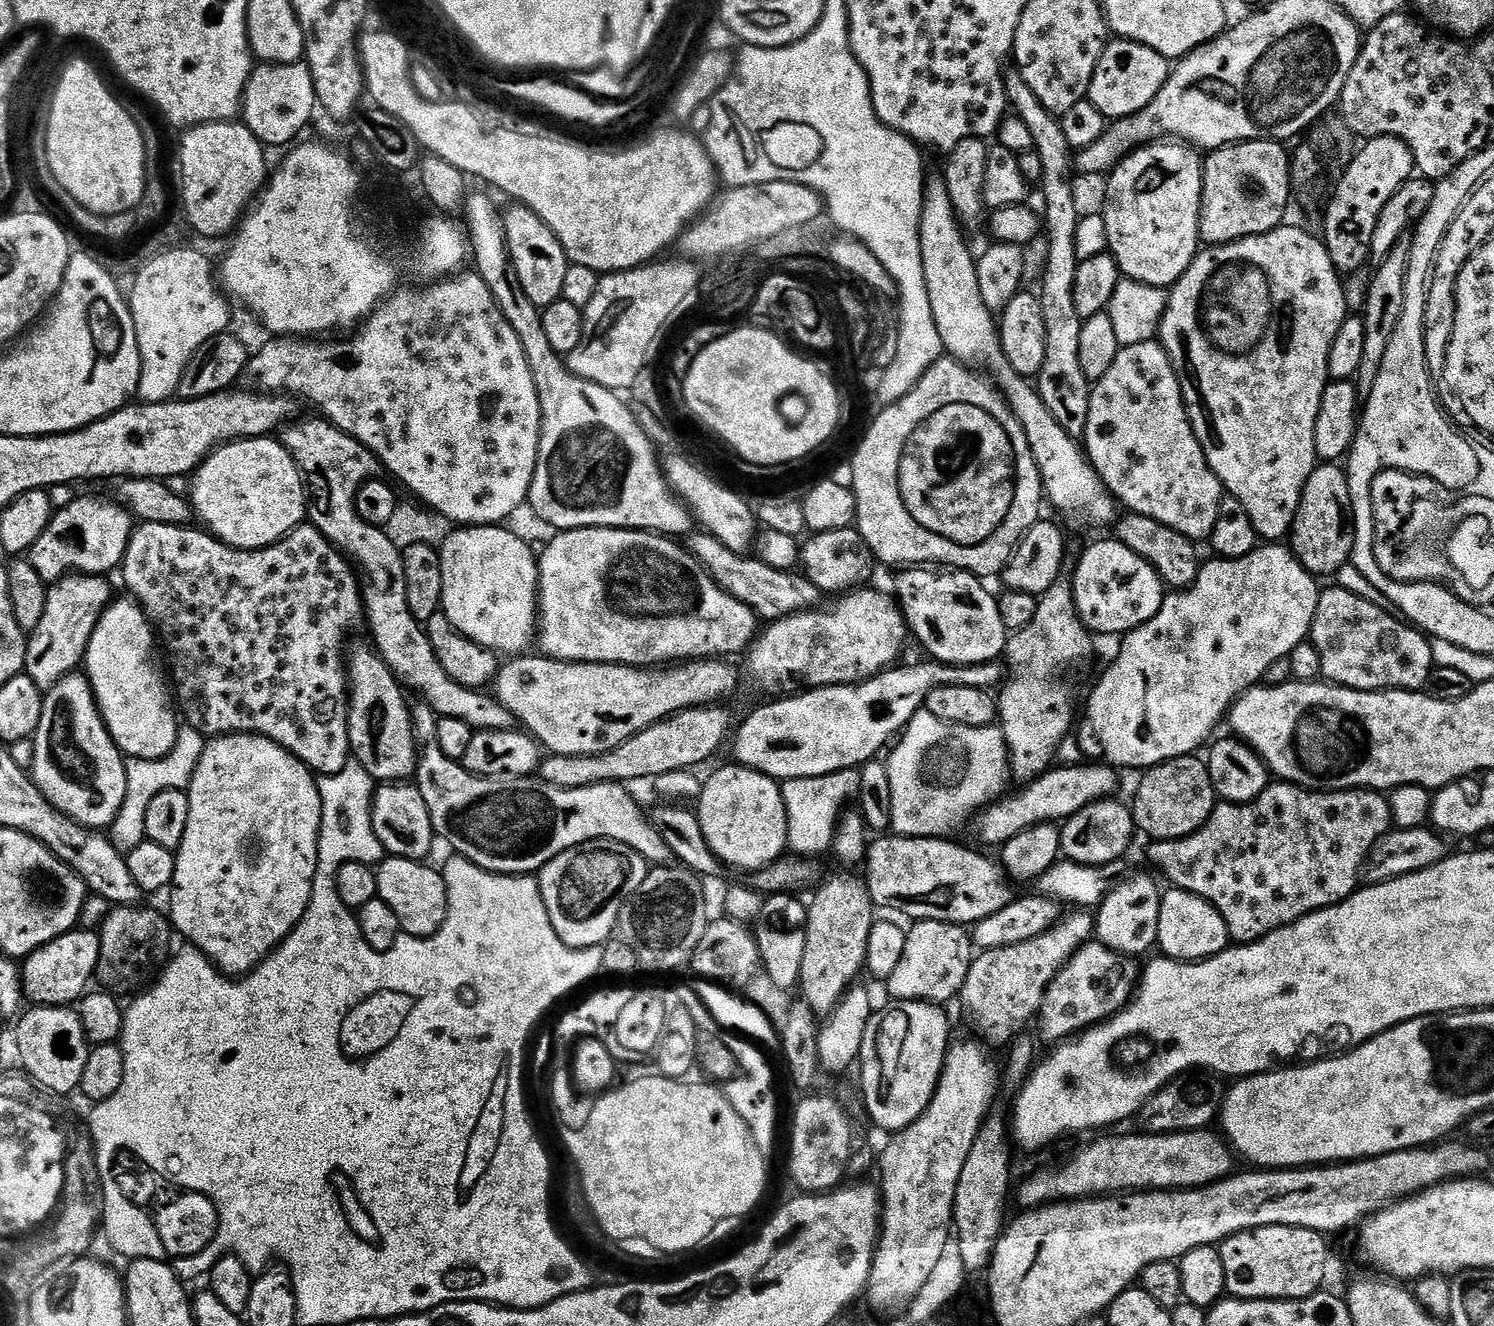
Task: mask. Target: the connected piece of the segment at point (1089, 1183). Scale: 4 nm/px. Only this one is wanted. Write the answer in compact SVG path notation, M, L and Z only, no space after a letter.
M1197 1130L1195 1132L1165 1132L1163 1136L1150 1136L1147 1134L1135 1134L1136 1136L1108 1136L1108 1135L1112 1135L1112 1134L1101 1135L1101 1136L1104 1136L1101 1138L1101 1140L1096 1140L1093 1142L1093 1144L1088 1144L1085 1146L1085 1148L1078 1149L1077 1152L1074 1153L1073 1156L1070 1157L1069 1160L1066 1161L1065 1164L1061 1166L1061 1168L1044 1168L1041 1170L1041 1172L1036 1172L1033 1174L1033 1176L1026 1177L1025 1180L1021 1182L1021 1184L1019 1181L1018 1192L1019 1192L1019 1188L1020 1188L1020 1204L1021 1204L1019 1207L1024 1210L1031 1210L1034 1208L1043 1208L1044 1205L1046 1205L1046 1204L1054 1204L1057 1202L1063 1202L1065 1200L1082 1200L1085 1198L1099 1198L1102 1196L1110 1196L1113 1194L1127 1194L1129 1192L1143 1192L1145 1190L1183 1190L1185 1188L1205 1188L1205 1186L1207 1186L1207 1184L1215 1184L1217 1180L1225 1179L1225 1177L1227 1177L1229 1175L1229 1173L1231 1173L1233 1171L1233 1168L1232 1168L1233 1153L1230 1151L1229 1145L1227 1143L1225 1143L1225 1141L1223 1139L1221 1139L1221 1137L1219 1135L1217 1135L1218 1137L1216 1137L1215 1134L1212 1133L1212 1130Z

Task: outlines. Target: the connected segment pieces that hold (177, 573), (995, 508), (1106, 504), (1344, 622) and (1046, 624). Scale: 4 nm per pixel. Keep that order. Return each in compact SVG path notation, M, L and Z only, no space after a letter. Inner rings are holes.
M311 522L301 524L283 540L279 540L277 544L272 544L269 548L256 548L252 552L232 548L217 540L207 531L201 530L199 527L196 527L197 529L192 527L183 524L141 523L133 531L122 565L125 586L133 592L129 593L148 615L163 647L165 644L169 654L172 655L170 680L174 685L174 696L178 701L179 711L182 713L187 727L198 730L206 738L235 736L237 734L265 736L267 740L273 740L278 746L282 746L290 754L294 754L301 762L308 765L313 773L320 776L338 774L350 762L348 747L349 693L346 691L346 660L342 655L345 651L344 631L356 619L360 620L362 616L362 584L353 565Z
M976 412L976 418L974 418L976 426L964 426L964 428L960 428L960 432L958 432L958 428L950 426L950 422L952 422L950 418L932 418L932 420L934 422L928 422L930 426L934 426L934 430L932 428L928 430L930 438L926 440L926 430L922 428L920 434L912 440L908 452L902 452L902 456L906 456L904 464L902 464L902 490L904 490L904 498L908 502L908 506L904 506L904 510L908 516L914 516L914 520L920 520L928 528L942 532L946 536L952 536L952 544L960 544L962 550L970 550L970 548L976 550L976 548L984 546L986 540L992 538L1002 528L1006 518L1010 516L1010 510L1012 510L1014 500L1016 500L1018 476L1020 476L1018 474L1018 458L1020 458L1018 448L1010 446L1010 434L1007 427L998 423L990 412ZM942 432L946 432L944 436L958 432L958 438L960 438L958 442L960 442L962 452L964 452L962 460L972 460L972 462L962 462L962 464L970 464L970 468L964 468L964 472L954 480L952 478L940 478L940 464L934 464L936 454L940 452L942 446L956 446L956 442L950 442L948 438L942 440Z
M929 179L920 219L922 270L926 274L926 294L930 294L930 310L934 310L934 322L938 322L938 334L942 334L945 353L969 366L985 364L989 368L987 371L998 383L1004 399L1024 427L1028 445L1034 454L1034 462L1040 471L1040 481L1044 483L1047 503L1052 503L1068 519L1067 527L1104 528L1108 523L1111 525L1118 516L1116 497L1109 492L1094 470L1077 437L1066 434L1066 430L1058 426L1054 414L1046 410L1046 402L1042 402L1039 391L1033 385L1031 388L1028 385L1031 383L1019 376L1010 362L1006 362L1006 354L1000 345L998 320L986 306L986 302L982 302L982 290L978 290L977 257L972 256L968 249L968 240L964 237L963 230L965 231L950 202L948 187L944 185L943 179Z
M1325 587L1321 591L1310 643L1322 658L1320 674L1327 683L1359 692L1419 692L1427 685L1434 667L1429 637L1384 608L1348 588Z
M1068 578L1057 580L1054 586L1050 586L1050 590L1046 590L1043 596L1039 597L1038 610L1034 610L1034 622L1030 622L1030 626L1019 628L1017 632L1009 635L1006 660L1010 665L1010 675L998 692L998 720L1004 730L1004 740L1008 743L1011 775L1015 779L1017 776L1020 782L1031 782L1037 776L1049 771L1057 755L1057 748L1073 731L1072 696L1066 689L1060 688L1056 679L1071 664L1076 664L1091 654L1092 640L1094 640L1093 633L1089 632L1088 627L1080 621L1072 597L1072 581Z

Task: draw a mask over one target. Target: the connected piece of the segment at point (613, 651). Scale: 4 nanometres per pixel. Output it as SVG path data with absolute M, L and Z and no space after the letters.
M570 528L553 536L538 556L539 651L553 660L660 666L689 658L732 658L728 656L741 655L758 635L758 618L750 606L726 594L675 539L631 528Z

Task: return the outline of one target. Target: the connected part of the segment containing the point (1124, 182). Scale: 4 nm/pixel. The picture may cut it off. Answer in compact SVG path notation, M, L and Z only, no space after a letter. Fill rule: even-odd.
M1153 142L1137 148L1124 157L1107 177L1105 206L1102 213L1106 222L1108 252L1127 279L1137 280L1155 288L1171 289L1186 270L1201 247L1200 203L1204 185L1202 156L1187 142Z

